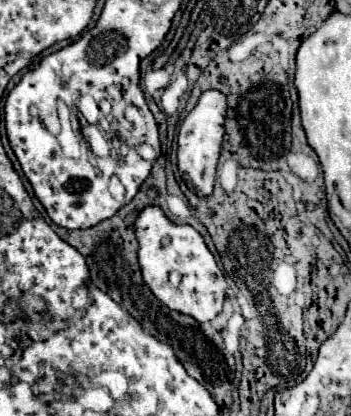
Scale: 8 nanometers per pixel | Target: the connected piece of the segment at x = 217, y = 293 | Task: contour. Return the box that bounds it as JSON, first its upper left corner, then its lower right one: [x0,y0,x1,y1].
[135,206,227,322]

